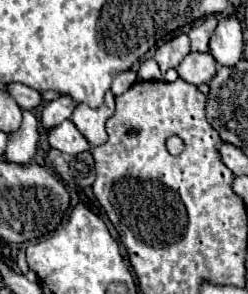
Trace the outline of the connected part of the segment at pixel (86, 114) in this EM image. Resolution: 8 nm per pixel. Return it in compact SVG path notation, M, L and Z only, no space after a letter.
M109 91L105 95L105 103L97 109L93 109L85 103L79 103L71 115L71 121L77 125L81 135L89 141L89 145L97 147L97 145L105 143L105 137L107 137L105 121L113 115L113 109L115 109L115 97Z

